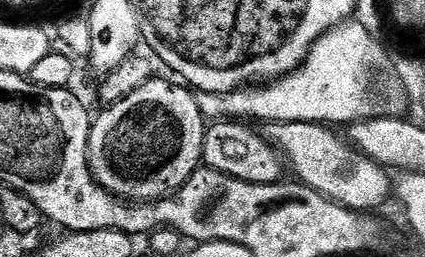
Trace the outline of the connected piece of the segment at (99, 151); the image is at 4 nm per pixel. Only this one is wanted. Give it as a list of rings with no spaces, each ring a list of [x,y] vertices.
[[[163,76],[154,78],[153,81],[147,82],[141,88],[137,88],[137,92],[133,92],[133,96],[125,96],[119,102],[108,105],[106,107],[107,111],[100,118],[98,115],[91,123],[89,152],[91,153],[91,171],[93,176],[110,194],[116,194],[118,198],[125,198],[128,202],[156,202],[162,198],[170,198],[171,195],[179,192],[180,188],[189,180],[189,176],[193,176],[195,170],[200,169],[204,165],[203,145],[205,144],[205,136],[207,135],[207,127],[209,125],[208,119],[203,119],[203,110],[199,107],[198,100],[194,98],[196,95],[186,85],[178,84],[179,86],[174,86],[173,83],[166,82],[165,79],[166,77]]]

